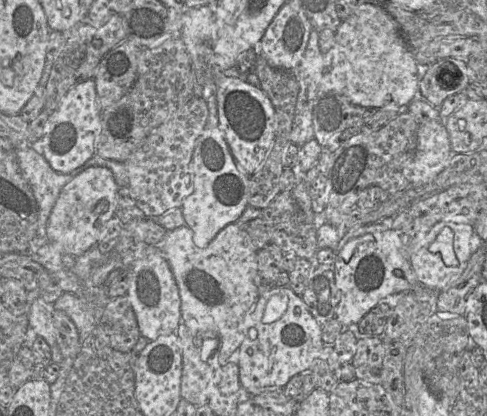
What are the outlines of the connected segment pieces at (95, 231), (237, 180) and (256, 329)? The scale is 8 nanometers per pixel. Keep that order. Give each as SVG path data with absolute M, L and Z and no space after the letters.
M91 166L76 174L60 191L52 208L48 223L47 237L60 246L63 254L75 257L103 237L105 224L115 216L118 186L112 172L104 166Z
M205 127L193 151L193 190L181 206L186 226L193 232L193 242L199 248L206 247L230 223L239 220L248 206L249 175L245 174L227 145L219 127Z
M288 286L273 287L260 293L257 301L243 318L244 340L238 348L234 361L239 367L239 382L245 396L253 396L268 390L283 390L288 381L297 374L308 373L324 347L322 325L311 315L300 295Z

